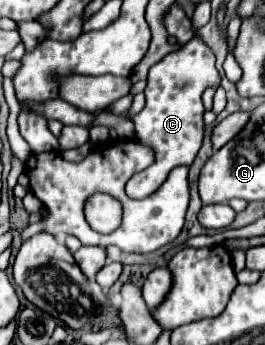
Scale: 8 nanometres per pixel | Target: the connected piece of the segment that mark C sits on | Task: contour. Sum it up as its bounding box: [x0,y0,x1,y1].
[126,38,220,198]

